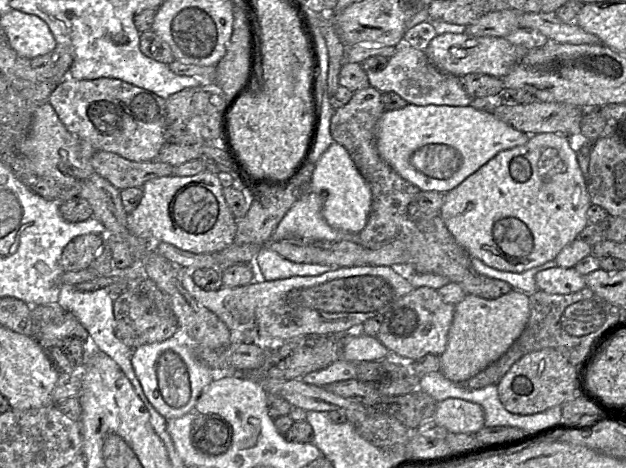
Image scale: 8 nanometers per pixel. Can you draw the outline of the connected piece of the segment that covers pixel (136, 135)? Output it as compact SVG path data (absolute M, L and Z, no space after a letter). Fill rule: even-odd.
M65 77L51 93L48 102L67 130L89 142L96 151L112 152L135 162L154 161L168 138L166 100L119 79L76 80Z

